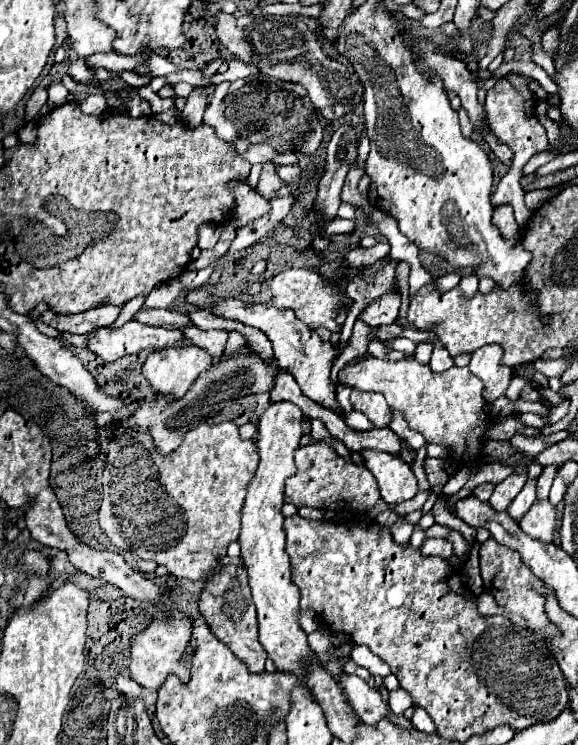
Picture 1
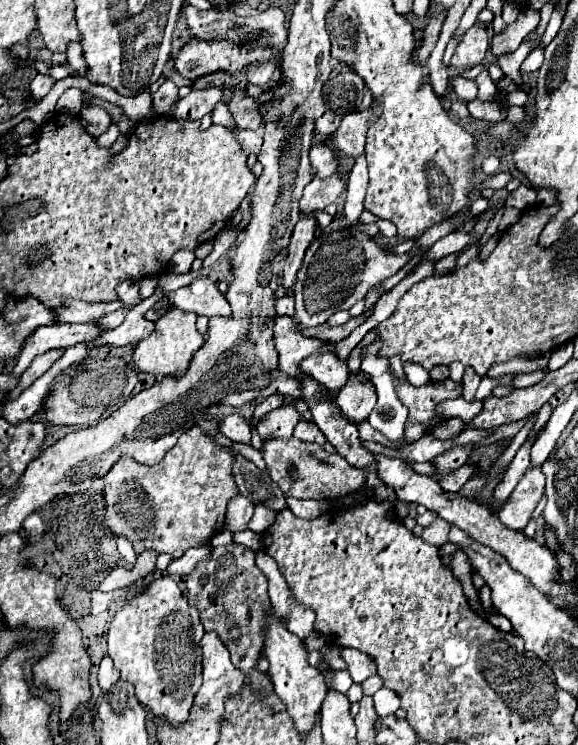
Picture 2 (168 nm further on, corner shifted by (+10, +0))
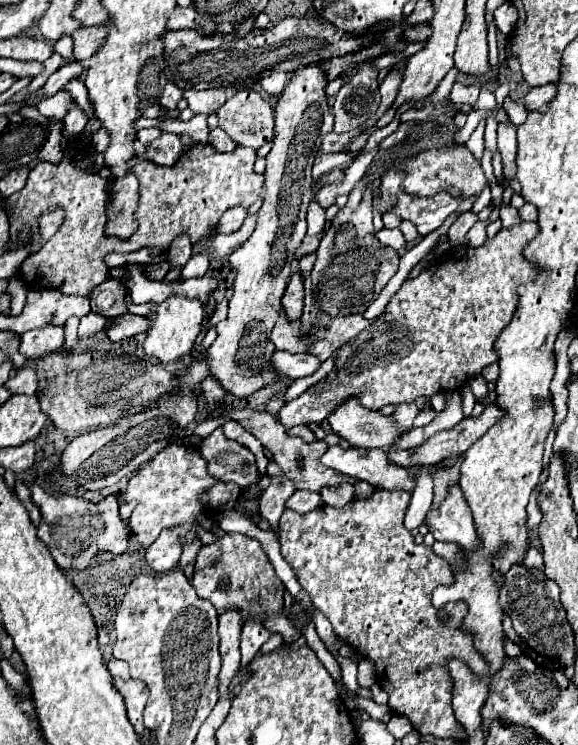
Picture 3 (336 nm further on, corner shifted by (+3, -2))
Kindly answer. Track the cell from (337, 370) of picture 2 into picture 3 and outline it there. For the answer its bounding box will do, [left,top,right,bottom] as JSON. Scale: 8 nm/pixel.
[272,350,320,380]

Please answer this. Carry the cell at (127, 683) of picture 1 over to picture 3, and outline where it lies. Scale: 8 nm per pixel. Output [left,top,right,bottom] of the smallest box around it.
[107,659,130,678]

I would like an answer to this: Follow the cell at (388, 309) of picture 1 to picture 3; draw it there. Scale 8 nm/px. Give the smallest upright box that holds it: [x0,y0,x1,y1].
[270,314,312,352]

